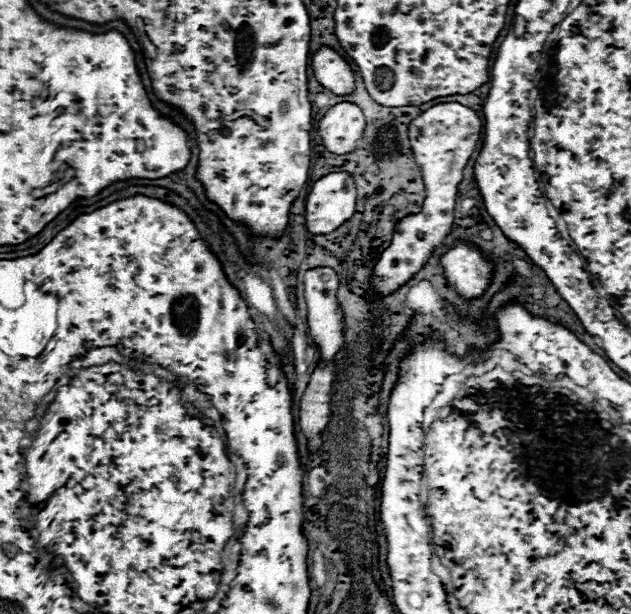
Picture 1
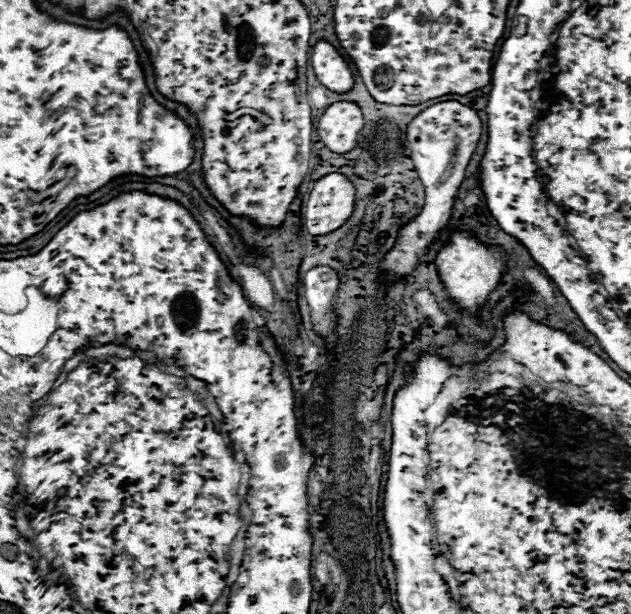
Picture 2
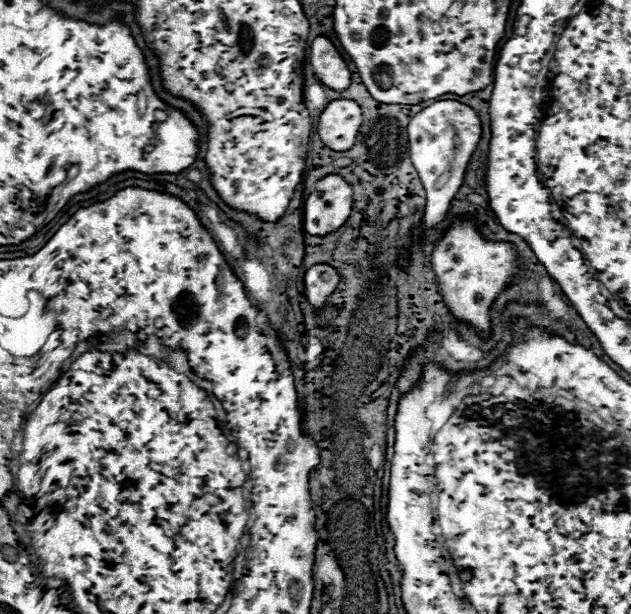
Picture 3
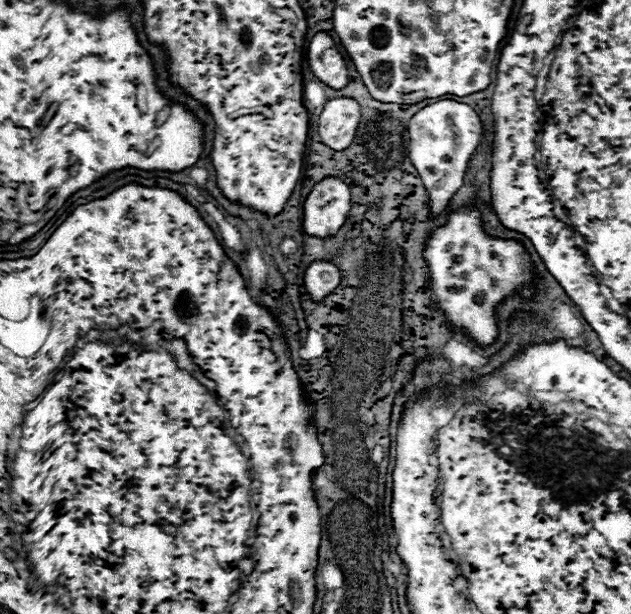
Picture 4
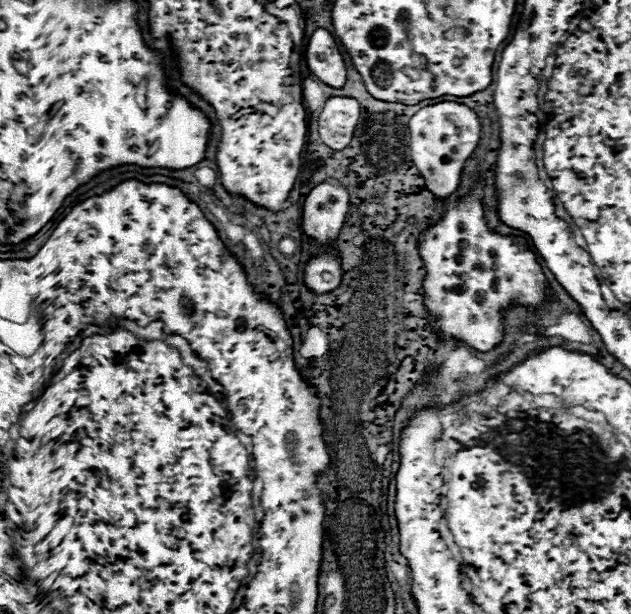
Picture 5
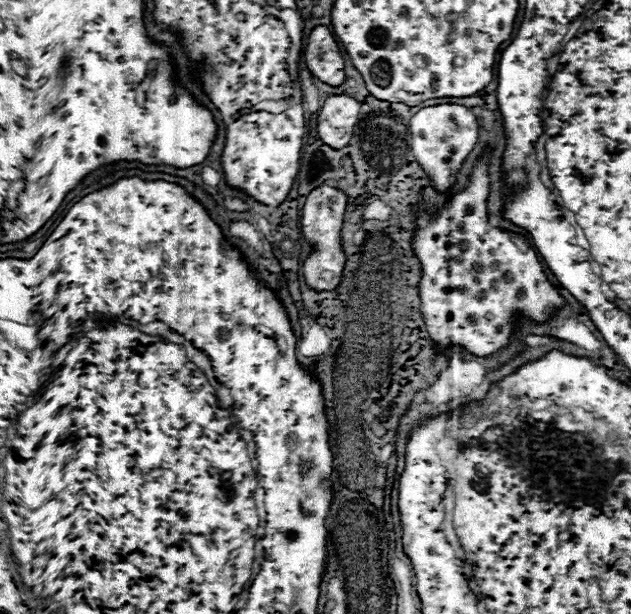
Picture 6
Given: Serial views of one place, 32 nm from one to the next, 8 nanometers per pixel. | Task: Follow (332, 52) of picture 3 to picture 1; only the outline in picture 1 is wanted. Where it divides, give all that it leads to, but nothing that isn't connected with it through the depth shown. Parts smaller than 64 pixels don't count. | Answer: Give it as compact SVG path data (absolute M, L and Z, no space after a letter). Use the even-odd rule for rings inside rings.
M320 46L312 54L312 68L316 80L334 94L344 96L348 92L354 92L354 72L350 70L348 62L330 46Z

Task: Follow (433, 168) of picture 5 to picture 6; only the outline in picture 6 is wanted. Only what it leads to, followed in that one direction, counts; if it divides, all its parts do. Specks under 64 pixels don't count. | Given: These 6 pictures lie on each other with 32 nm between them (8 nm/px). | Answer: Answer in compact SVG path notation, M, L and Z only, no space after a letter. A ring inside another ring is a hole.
M440 104L440 106L428 106L416 112L410 120L410 132L412 132L412 154L416 156L418 164L426 170L426 174L432 180L432 186L438 192L446 192L456 182L456 170L462 164L462 160L472 152L474 144L478 142L478 124L476 116L458 104Z

